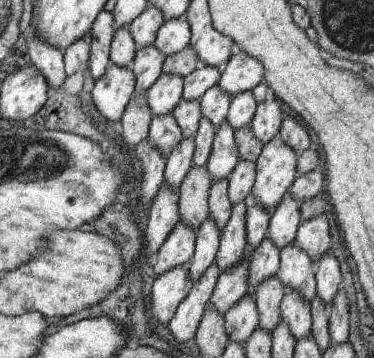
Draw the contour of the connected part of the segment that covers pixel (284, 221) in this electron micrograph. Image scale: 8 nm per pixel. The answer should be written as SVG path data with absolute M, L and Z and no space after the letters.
M291 194L271 214L267 238L280 250L289 246L296 236L296 228L300 226L300 201L291 198Z

